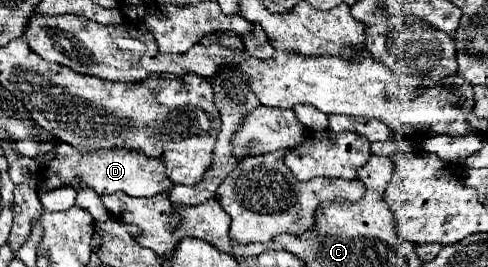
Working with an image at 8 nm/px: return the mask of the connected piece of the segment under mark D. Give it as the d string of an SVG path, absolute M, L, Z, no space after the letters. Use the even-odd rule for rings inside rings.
M59 144L55 162L51 162L51 170L45 170L39 182L39 192L51 192L63 186L71 186L73 180L79 180L81 188L91 188L95 194L115 194L125 192L127 196L155 196L173 186L173 182L165 174L165 164L159 158L145 158L139 152L127 150L99 150L99 152L79 152L69 144Z

